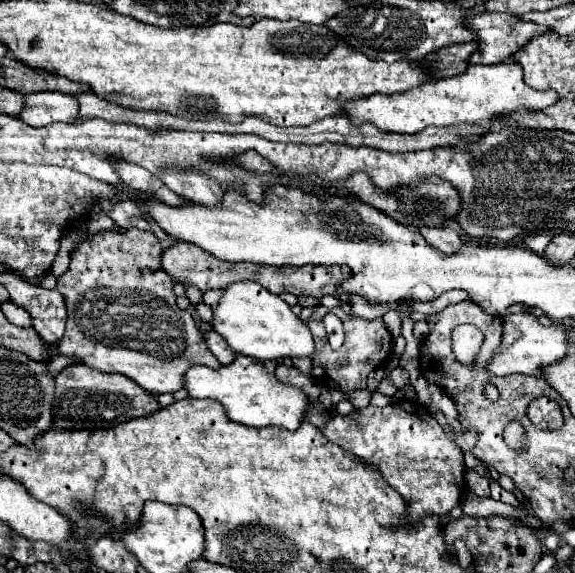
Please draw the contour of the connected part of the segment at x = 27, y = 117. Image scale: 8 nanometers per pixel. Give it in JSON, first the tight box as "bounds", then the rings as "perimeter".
{"bounds":[17,92,79,128],"perimeter":[[[35,92],[31,96],[25,96],[25,104],[21,114],[17,114],[17,118],[21,116],[21,120],[33,128],[39,126],[47,126],[51,122],[79,122],[79,112],[77,112],[77,104],[75,104],[75,96],[71,94],[61,94],[61,92]]]}

